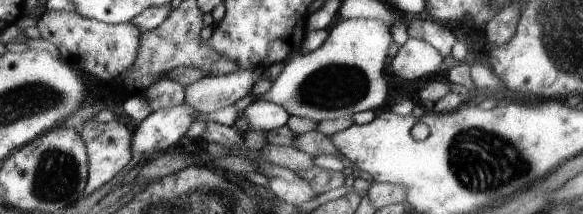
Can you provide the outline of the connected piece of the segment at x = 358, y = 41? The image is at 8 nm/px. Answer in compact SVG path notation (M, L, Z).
M348 18L334 25L328 37L318 49L307 54L294 53L282 67L278 77L271 82L271 87L258 99L279 105L290 116L298 116L315 122L322 119L350 117L357 111L381 110L381 103L386 97L386 81L384 81L384 63L386 49L390 45L390 26L378 18Z

